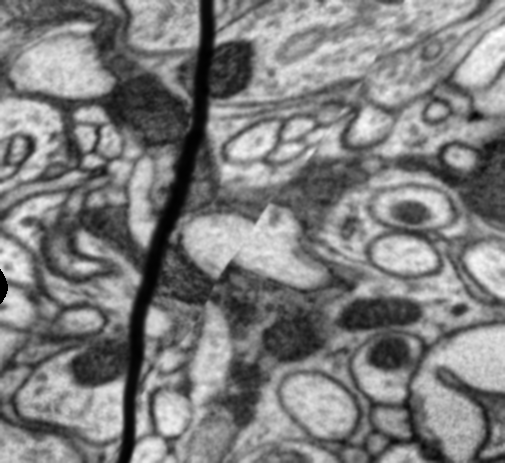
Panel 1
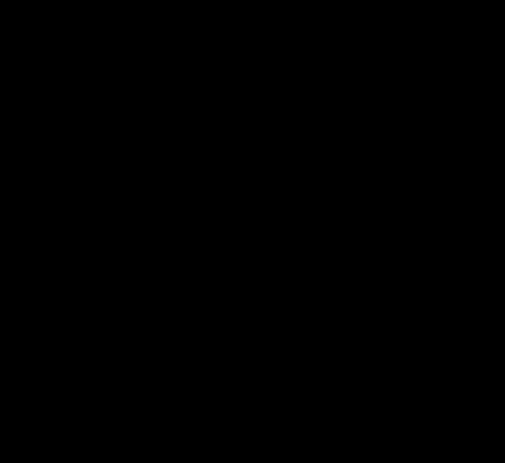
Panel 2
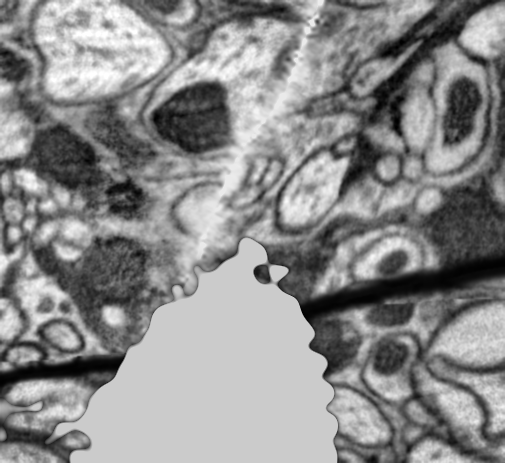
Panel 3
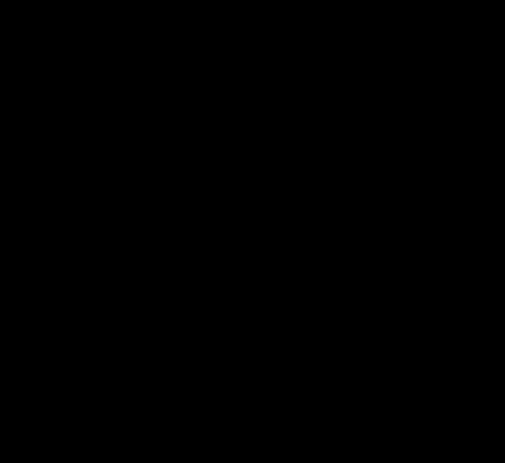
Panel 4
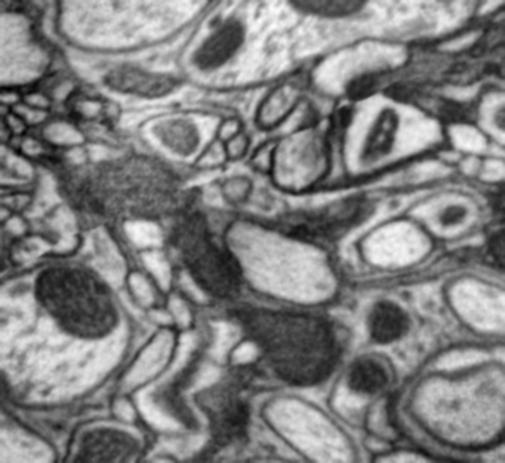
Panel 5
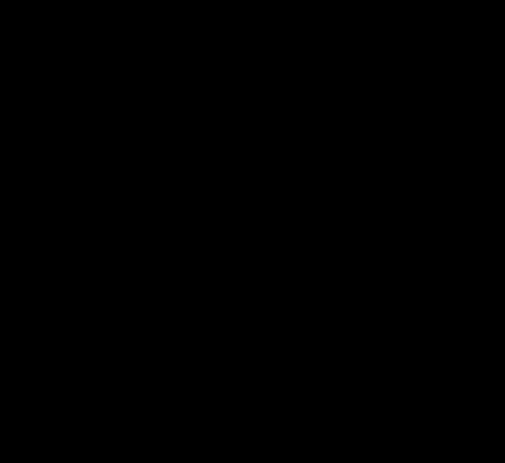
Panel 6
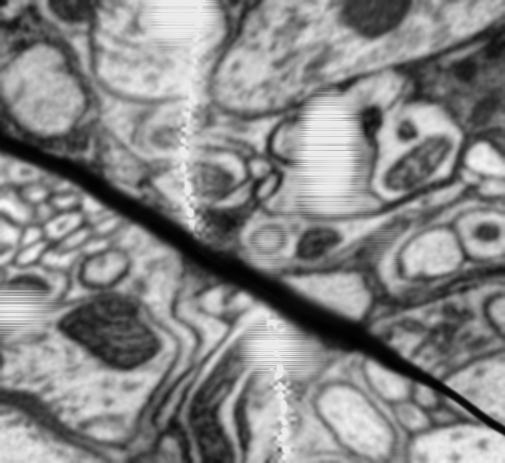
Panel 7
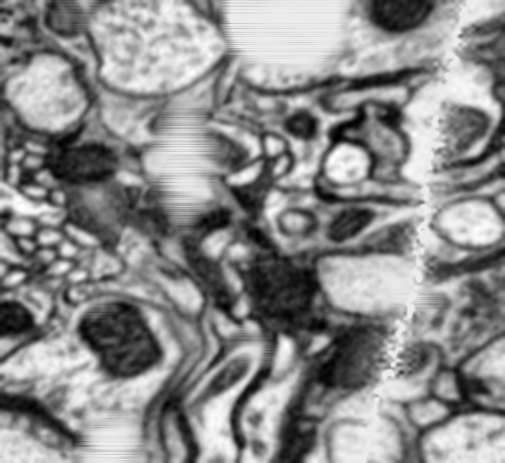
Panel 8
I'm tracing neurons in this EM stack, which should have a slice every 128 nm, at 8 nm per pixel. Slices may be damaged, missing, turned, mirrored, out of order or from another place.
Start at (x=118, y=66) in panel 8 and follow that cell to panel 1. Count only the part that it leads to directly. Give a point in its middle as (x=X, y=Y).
(x=184, y=0)

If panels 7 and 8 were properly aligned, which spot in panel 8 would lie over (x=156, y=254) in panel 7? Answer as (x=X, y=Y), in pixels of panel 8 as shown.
(x=147, y=263)

